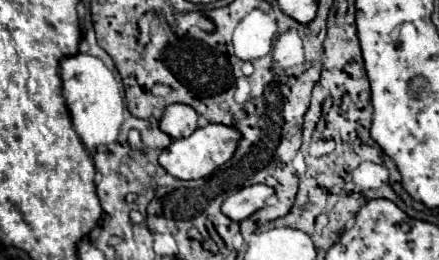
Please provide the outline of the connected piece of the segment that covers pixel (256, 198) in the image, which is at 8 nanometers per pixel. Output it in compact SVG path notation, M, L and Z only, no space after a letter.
M253 184L249 188L241 188L221 204L221 212L225 216L229 216L231 220L241 222L247 216L251 216L253 212L257 212L259 208L263 208L265 200L273 194L275 194L275 190L265 184Z

